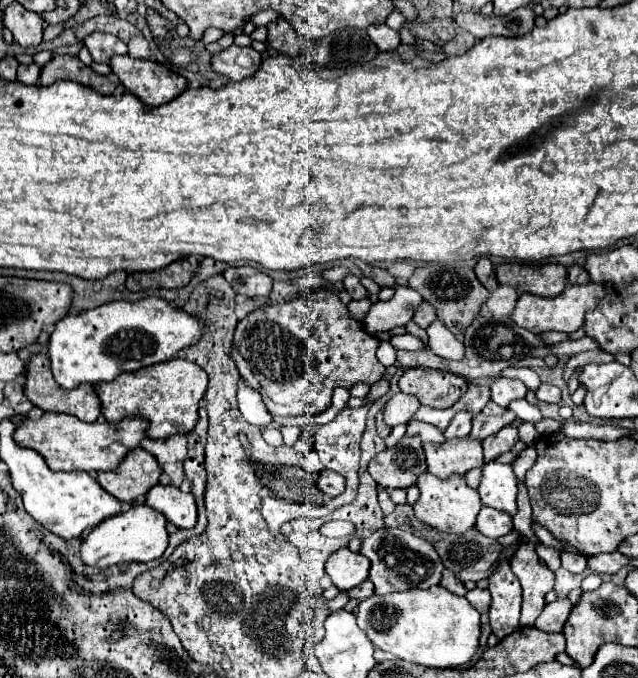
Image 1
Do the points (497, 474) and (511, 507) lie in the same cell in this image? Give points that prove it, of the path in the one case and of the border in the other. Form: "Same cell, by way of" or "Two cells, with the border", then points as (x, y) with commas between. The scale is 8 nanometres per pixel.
Same cell, by way of (508, 487)

